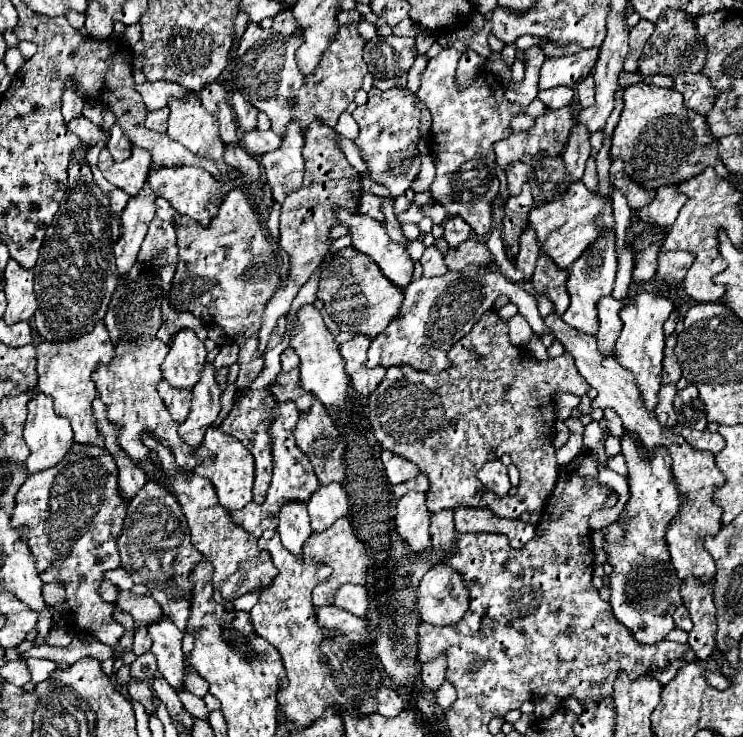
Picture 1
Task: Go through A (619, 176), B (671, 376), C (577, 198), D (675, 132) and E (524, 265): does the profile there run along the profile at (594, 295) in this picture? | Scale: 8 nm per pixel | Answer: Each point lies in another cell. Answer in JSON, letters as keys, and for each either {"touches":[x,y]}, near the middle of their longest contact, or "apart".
{"A":{"touches":[609,174]},"B":"apart","C":{"touches":[595,225]},"D":{"touches":[610,147]},"E":"apart"}

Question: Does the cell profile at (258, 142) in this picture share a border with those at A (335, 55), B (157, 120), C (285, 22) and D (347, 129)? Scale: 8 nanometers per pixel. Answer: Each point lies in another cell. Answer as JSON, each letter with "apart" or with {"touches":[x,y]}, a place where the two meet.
{"A":{"touches":[276,133]},"B":"apart","C":"apart","D":"apart"}

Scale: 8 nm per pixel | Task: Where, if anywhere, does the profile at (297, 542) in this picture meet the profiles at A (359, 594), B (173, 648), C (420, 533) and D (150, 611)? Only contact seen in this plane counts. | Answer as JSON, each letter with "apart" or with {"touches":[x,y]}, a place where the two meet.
{"A":"apart","B":"apart","C":"apart","D":"apart"}

